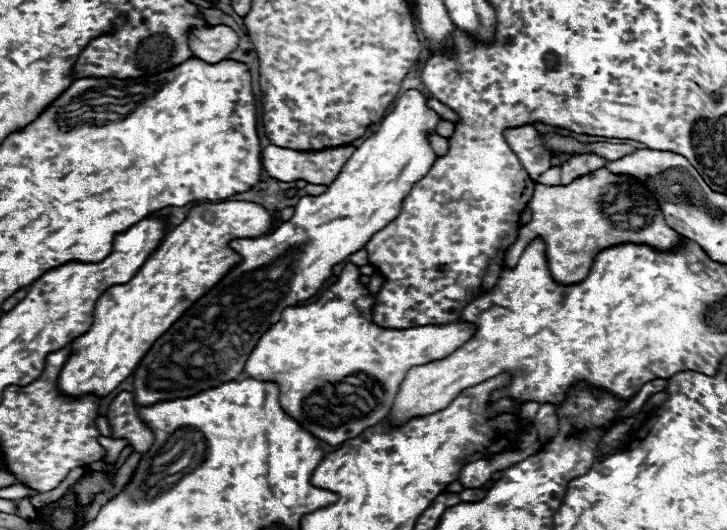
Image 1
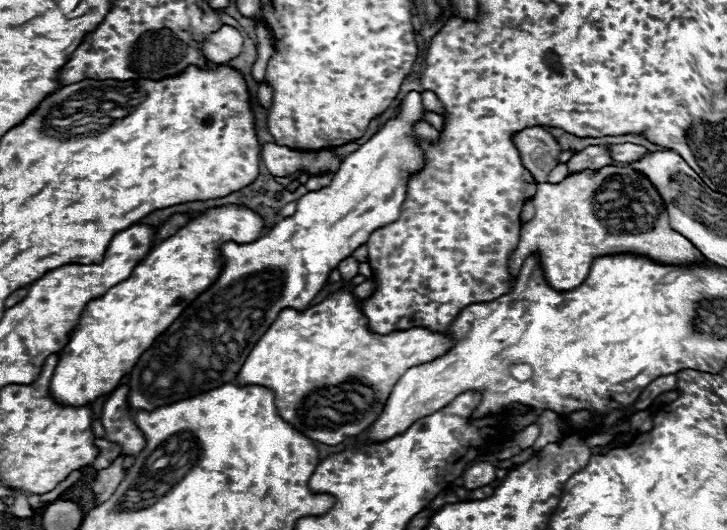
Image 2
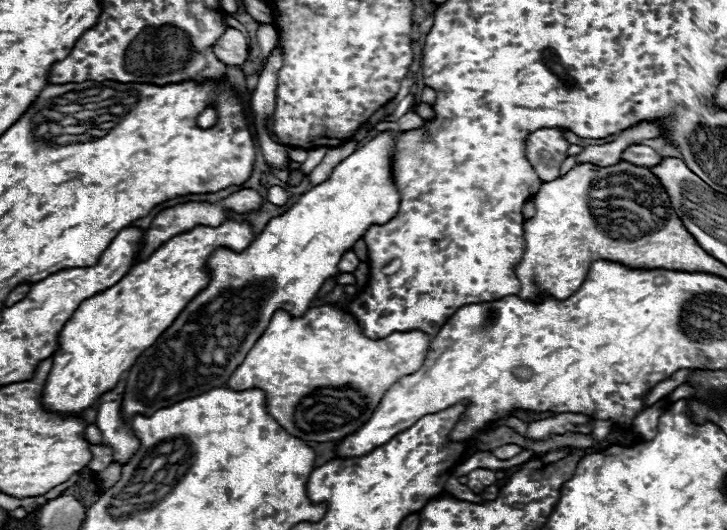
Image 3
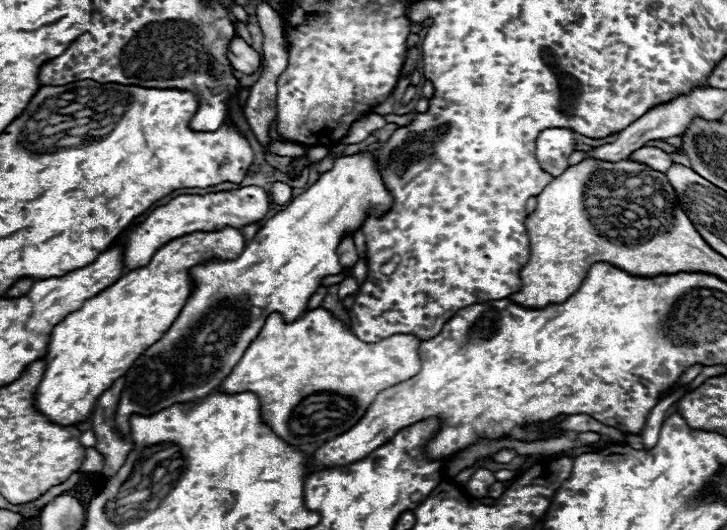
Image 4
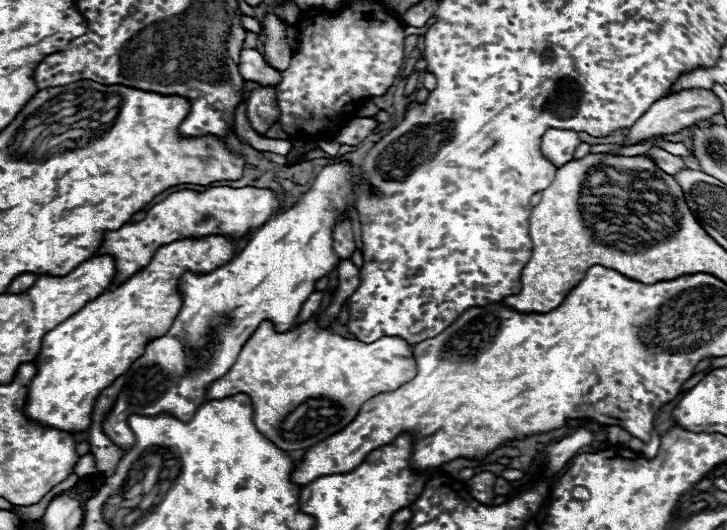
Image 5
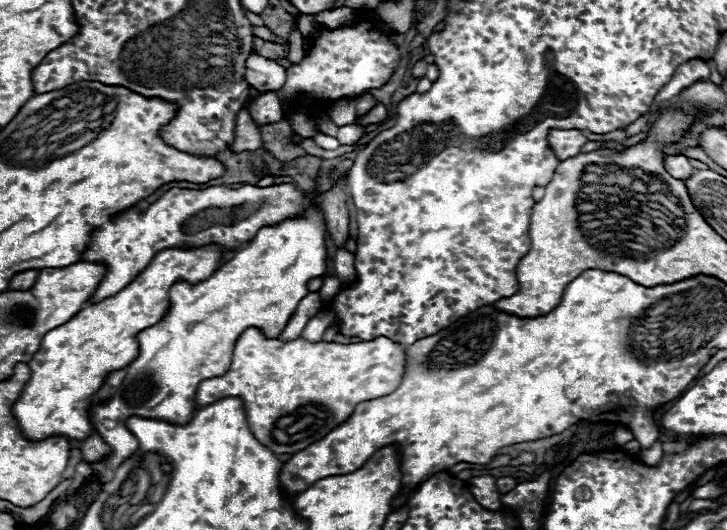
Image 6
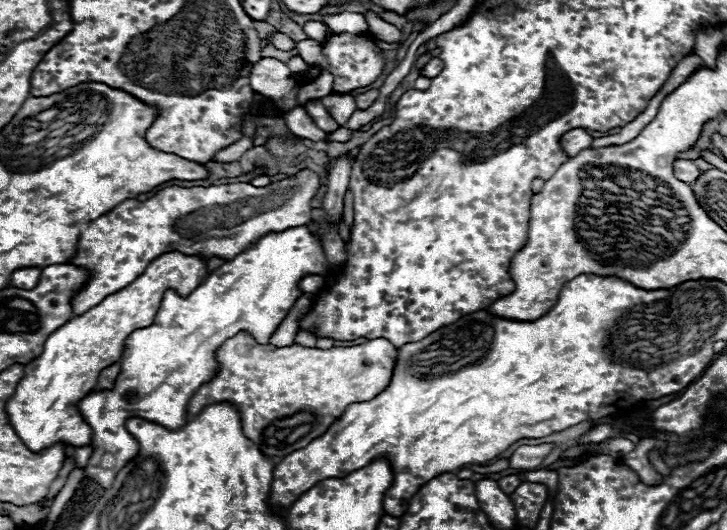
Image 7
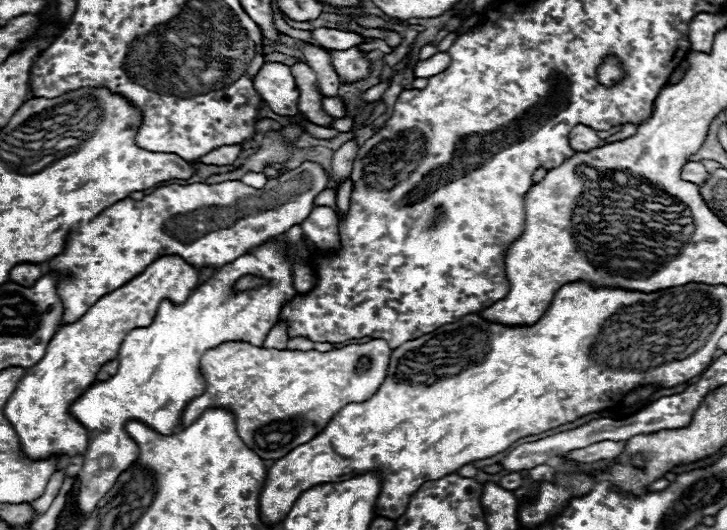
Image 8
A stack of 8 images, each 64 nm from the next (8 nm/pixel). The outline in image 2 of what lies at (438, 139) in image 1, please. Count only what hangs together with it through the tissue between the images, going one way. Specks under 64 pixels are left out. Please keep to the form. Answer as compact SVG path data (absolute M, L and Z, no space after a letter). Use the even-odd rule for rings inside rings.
M420 121L413 127L414 131L418 136L426 141L434 144L438 141L439 132L430 126L426 121Z

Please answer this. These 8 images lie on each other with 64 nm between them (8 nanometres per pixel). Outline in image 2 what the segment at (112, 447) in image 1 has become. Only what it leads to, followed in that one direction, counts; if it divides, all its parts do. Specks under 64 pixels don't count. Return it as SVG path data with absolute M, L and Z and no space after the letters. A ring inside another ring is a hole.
M96 438L96 440L94 440L94 446L98 448L98 456L96 456L96 460L92 462L92 468L96 468L96 470L108 468L108 466L114 462L114 458L120 454L118 444L108 442L106 438Z

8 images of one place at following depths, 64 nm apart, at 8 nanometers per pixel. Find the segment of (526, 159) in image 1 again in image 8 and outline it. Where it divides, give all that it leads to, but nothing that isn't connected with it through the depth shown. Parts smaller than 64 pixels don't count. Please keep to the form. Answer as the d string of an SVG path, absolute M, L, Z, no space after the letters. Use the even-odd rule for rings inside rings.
M574 126L574 130L570 132L570 146L576 150L576 152L590 152L594 148L598 148L602 144L602 140L598 138L596 130L588 128L588 126Z

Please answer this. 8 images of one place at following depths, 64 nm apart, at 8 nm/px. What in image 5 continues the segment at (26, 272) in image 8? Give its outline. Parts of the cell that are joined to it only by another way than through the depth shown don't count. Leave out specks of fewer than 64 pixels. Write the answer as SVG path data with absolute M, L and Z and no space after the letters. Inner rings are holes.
M20 274L12 280L12 284L8 286L8 294L20 294L20 292L26 292L32 284L36 282L36 274Z

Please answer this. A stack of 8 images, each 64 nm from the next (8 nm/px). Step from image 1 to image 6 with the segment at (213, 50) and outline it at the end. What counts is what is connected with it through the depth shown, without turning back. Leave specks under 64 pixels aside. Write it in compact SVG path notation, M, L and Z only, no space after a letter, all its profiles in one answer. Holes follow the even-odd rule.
M252 54L246 60L244 78L258 92L278 92L286 84L286 68L280 66L276 60Z

